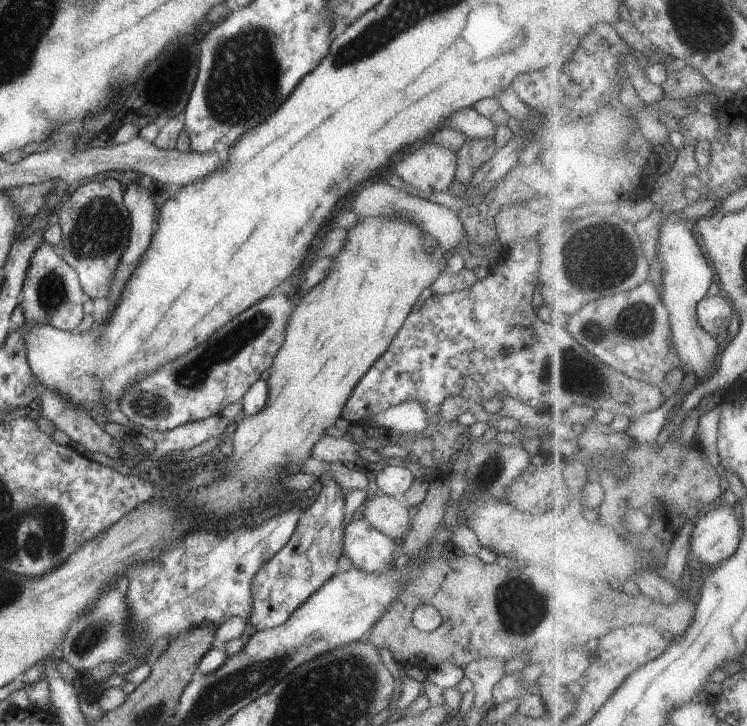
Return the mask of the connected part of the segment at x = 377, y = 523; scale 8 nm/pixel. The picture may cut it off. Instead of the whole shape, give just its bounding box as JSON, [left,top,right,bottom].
[364,492,413,542]

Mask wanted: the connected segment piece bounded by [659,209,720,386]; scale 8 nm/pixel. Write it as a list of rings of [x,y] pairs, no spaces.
[[[678,210],[670,216],[666,216],[666,222],[662,226],[662,234],[659,241],[659,260],[662,263],[662,274],[664,274],[663,298],[672,315],[672,330],[676,340],[676,350],[682,358],[682,370],[686,377],[694,374],[698,378],[697,386],[704,386],[708,380],[716,376],[716,358],[720,354],[720,344],[716,336],[708,332],[700,324],[698,307],[701,300],[704,300],[714,284],[716,270],[710,266],[710,260],[706,258],[702,246],[698,244],[698,238],[694,236],[694,224],[682,216],[683,210]]]

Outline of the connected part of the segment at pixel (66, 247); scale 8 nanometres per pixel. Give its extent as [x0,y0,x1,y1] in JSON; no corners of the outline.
[53,178,132,300]

